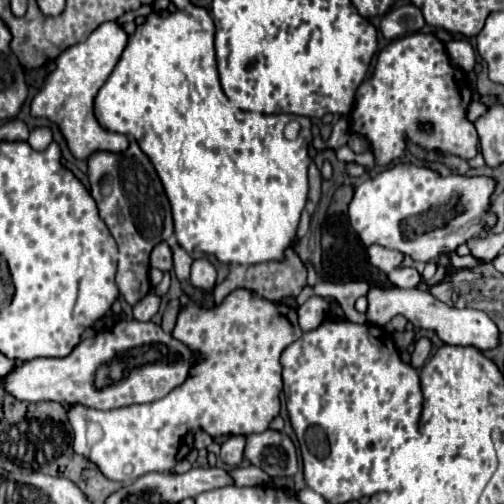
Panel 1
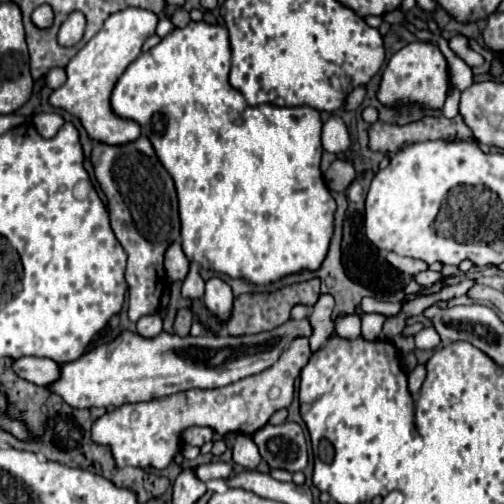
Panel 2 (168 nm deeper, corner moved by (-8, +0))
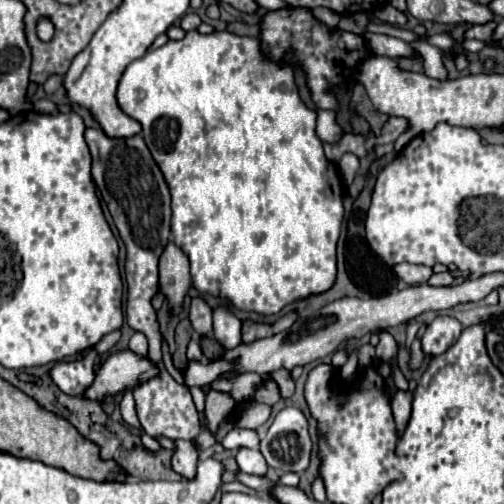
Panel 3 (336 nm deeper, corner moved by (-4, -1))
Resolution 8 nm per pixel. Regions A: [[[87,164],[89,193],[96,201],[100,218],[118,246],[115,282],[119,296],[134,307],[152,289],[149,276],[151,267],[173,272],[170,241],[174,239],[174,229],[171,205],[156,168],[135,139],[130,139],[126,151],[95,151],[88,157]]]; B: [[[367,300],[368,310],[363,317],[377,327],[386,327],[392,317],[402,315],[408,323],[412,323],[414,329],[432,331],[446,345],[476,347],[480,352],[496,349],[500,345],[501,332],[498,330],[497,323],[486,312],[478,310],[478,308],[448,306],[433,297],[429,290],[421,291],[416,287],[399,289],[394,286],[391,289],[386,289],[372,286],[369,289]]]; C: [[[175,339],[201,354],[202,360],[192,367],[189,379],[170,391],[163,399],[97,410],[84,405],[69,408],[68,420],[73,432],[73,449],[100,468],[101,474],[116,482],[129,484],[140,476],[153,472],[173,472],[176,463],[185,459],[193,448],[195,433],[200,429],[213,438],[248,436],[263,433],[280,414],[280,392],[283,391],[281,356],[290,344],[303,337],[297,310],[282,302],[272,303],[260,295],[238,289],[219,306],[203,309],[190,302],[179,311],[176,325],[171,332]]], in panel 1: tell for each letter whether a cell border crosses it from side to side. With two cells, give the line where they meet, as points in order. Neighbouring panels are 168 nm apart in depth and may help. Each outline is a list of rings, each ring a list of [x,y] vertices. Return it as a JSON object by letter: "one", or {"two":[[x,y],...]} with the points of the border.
{"A":{"two":[[169,242],[162,240],[150,252],[149,264],[151,266]]},"B":"one","C":"one"}

